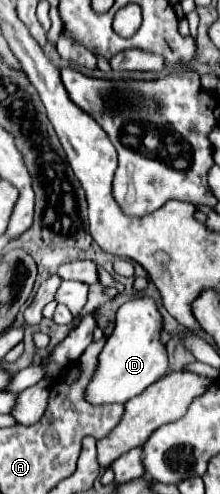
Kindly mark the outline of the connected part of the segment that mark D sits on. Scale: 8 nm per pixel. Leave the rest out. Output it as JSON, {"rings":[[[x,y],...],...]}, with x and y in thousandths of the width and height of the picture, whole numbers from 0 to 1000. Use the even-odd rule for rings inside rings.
{"rings":[[[609,603],[555,615],[527,632],[527,664],[482,700],[445,717],[445,737],[382,802],[427,822],[464,818],[573,818],[591,806],[645,798],[691,773],[727,769],[764,753],[755,704],[727,692],[736,640],[709,628],[691,603]]]}

